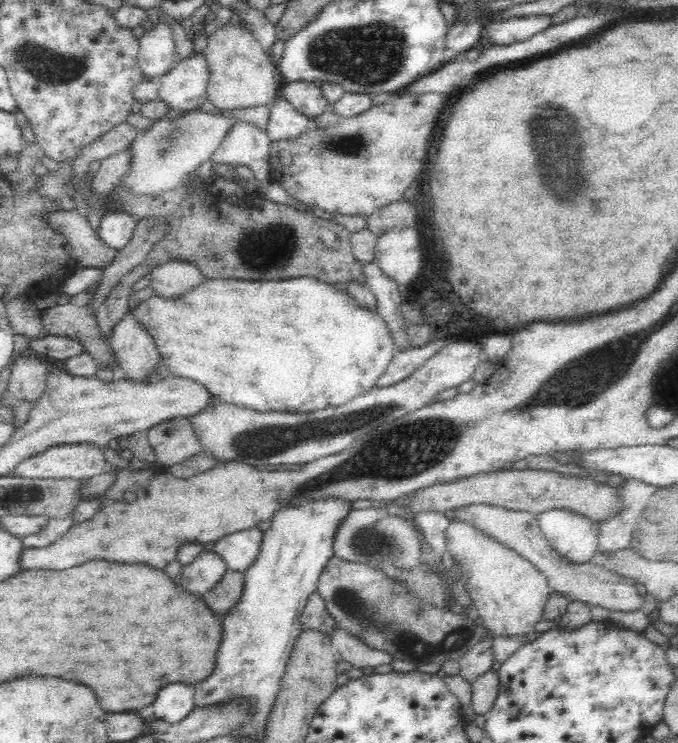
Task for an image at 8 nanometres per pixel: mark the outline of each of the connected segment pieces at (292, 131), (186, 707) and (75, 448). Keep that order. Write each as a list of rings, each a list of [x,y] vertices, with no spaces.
[[[280,95],[270,106],[266,133],[269,140],[290,140],[306,132],[309,118],[298,113],[286,98]]]
[[[170,684],[170,688],[162,688],[158,700],[152,704],[156,718],[168,724],[178,724],[195,708],[194,690],[186,684]]]
[[[92,443],[82,444],[60,444],[52,446],[21,460],[10,472],[12,476],[24,478],[51,478],[52,480],[62,480],[62,478],[71,478],[72,480],[86,480],[107,470],[105,458],[101,448]]]

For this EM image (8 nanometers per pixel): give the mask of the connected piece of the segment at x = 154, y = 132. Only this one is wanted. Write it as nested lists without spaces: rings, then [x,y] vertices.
[[[182,112],[174,118],[158,119],[134,140],[134,162],[122,181],[134,193],[159,193],[183,183],[195,172],[200,161],[210,159],[216,147],[224,140],[232,119],[222,113]]]

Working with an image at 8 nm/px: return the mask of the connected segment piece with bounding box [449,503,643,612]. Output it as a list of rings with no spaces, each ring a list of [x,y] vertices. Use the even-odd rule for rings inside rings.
[[[490,504],[458,505],[450,510],[452,520],[461,520],[482,534],[497,540],[504,547],[514,550],[519,556],[526,558],[537,570],[546,577],[553,592],[563,595],[570,601],[580,601],[588,605],[601,606],[612,612],[634,612],[640,609],[643,596],[640,596],[635,586],[624,585],[621,577],[608,572],[606,568],[592,563],[570,563],[558,555],[550,547],[540,525],[533,513],[513,511]]]

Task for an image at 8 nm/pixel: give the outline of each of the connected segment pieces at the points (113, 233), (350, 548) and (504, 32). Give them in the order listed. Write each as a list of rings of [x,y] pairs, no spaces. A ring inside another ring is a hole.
[[[105,206],[105,214],[100,220],[100,238],[112,248],[124,248],[134,234],[136,218],[126,212],[117,212],[115,207]]]
[[[381,508],[354,509],[340,524],[340,528],[334,536],[335,556],[347,562],[378,567],[388,576],[394,576],[398,572],[398,567],[408,567],[410,570],[410,567],[414,567],[420,562],[422,554],[420,536],[422,534],[412,520],[390,515]]]
[[[538,13],[496,21],[486,26],[488,36],[494,44],[510,44],[532,38],[552,25],[552,15]]]

